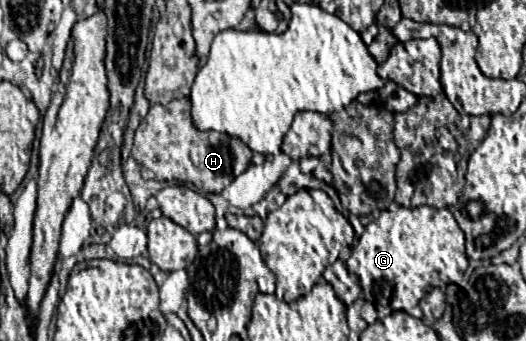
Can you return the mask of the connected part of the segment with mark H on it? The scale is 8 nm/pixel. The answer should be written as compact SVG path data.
M182 98L182 100L170 102L168 106L160 106L160 104L150 106L146 118L140 122L140 126L136 130L132 156L136 158L136 162L140 162L148 170L152 170L156 174L156 180L178 180L178 182L196 186L196 190L202 194L208 194L208 192L224 190L224 186L228 186L228 182L232 182L232 178L240 176L250 164L252 150L248 150L248 146L244 146L244 142L236 142L236 138L228 138L226 134L216 134L214 130L208 130L208 132L196 130L196 126L192 126L192 118L190 118L190 102L188 102L188 98Z

